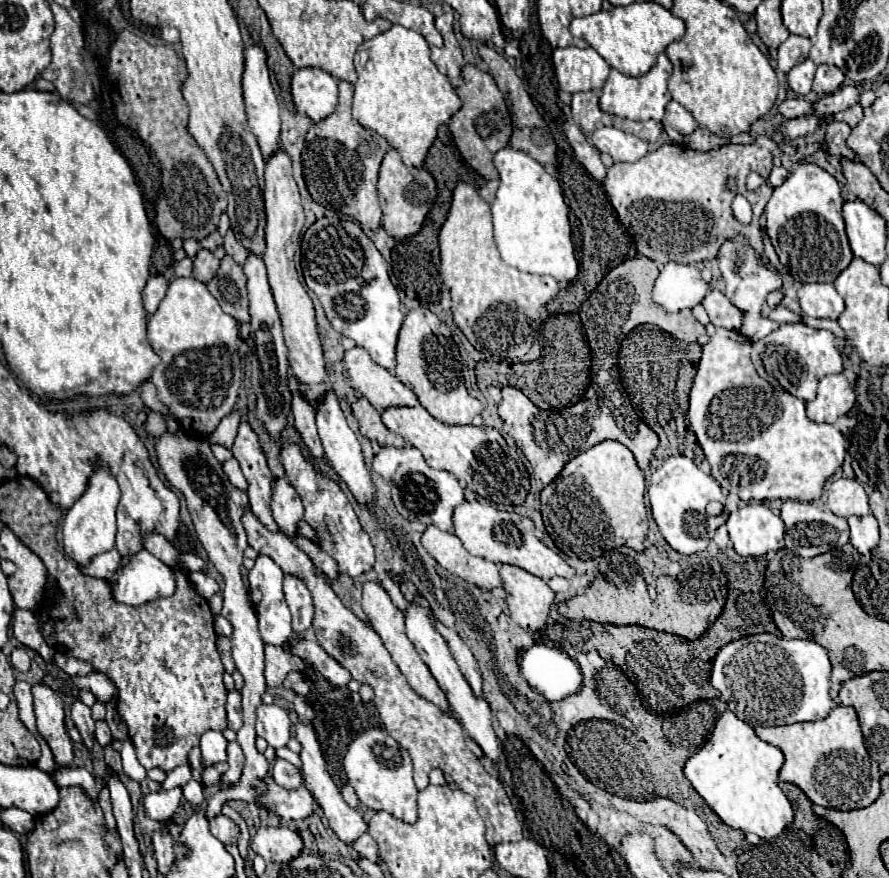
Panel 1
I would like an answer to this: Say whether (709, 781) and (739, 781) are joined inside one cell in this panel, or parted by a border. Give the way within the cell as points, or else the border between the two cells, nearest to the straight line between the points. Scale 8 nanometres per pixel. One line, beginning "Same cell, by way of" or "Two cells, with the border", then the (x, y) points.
Same cell, by way of (724, 781)

